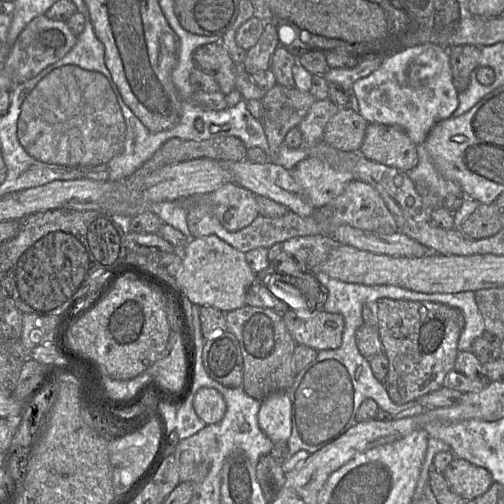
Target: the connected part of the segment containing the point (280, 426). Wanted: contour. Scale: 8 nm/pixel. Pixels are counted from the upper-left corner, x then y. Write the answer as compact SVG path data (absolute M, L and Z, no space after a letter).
M275 392L261 401L258 425L273 444L286 442L292 432L292 403L286 392Z

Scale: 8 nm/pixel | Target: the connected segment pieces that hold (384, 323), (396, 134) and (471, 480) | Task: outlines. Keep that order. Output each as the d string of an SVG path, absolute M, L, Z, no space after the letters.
M389 298L378 299L375 308L383 353L389 361L383 385L391 400L406 404L443 387L459 352L458 340L465 325L462 311L441 303Z
M369 123L359 152L367 159L409 172L416 167L416 144L399 126Z
M458 457L450 462L443 475L450 488L467 500L481 496L494 482L487 469Z

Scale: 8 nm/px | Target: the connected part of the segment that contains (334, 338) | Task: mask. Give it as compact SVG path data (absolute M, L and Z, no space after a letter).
M289 309L283 314L287 330L297 345L316 351L337 349L342 344L344 319L324 310Z

